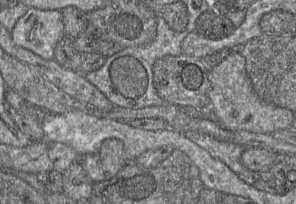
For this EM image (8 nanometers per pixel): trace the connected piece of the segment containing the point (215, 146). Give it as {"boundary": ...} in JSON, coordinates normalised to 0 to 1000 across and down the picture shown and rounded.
{"boundary":[[[632,637],[622,667],[696,735],[716,770],[760,799],[791,848],[797,848],[831,897],[851,907],[848,833],[834,828],[814,794],[814,760],[828,725],[784,696],[740,691],[703,657],[666,637]]]}

